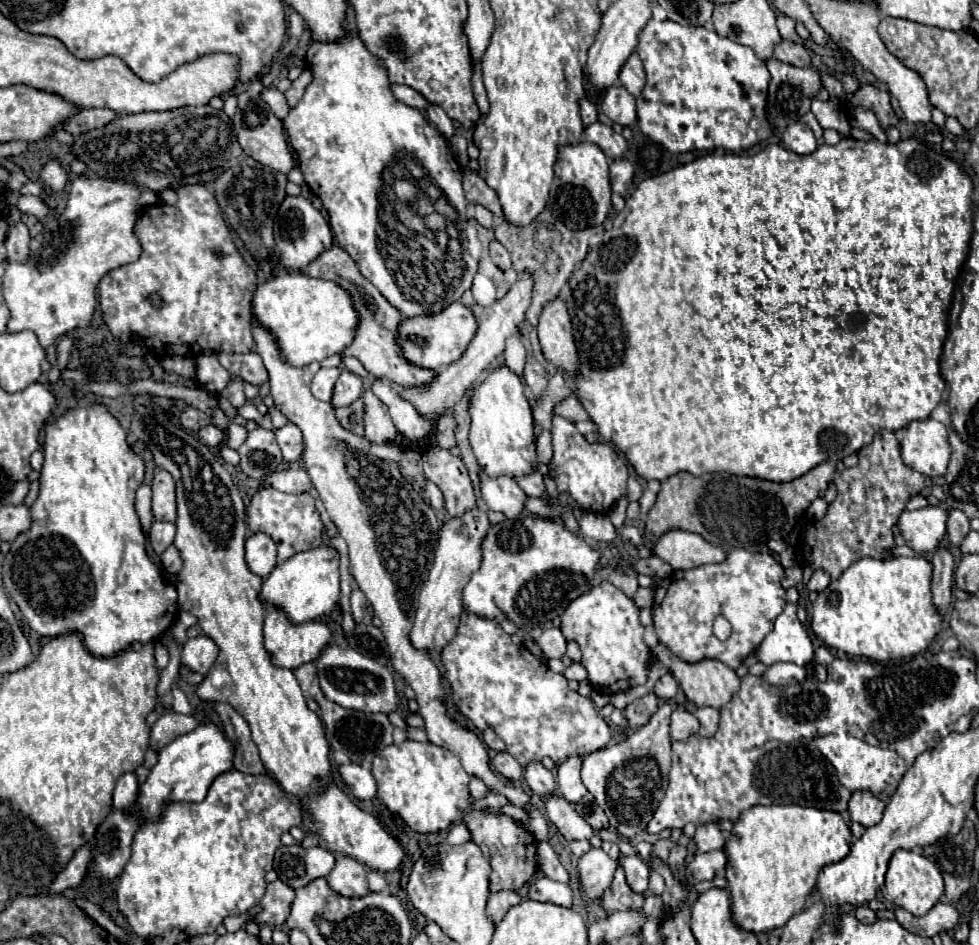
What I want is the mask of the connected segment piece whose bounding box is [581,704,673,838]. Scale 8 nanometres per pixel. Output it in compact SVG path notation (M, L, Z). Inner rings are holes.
M671 704L661 706L651 720L641 726L637 734L613 742L601 750L583 756L581 780L585 788L595 796L597 804L605 810L611 826L625 838L635 838L643 832L653 816L653 808L663 800L669 784L671 770L671 740L669 740L669 716Z

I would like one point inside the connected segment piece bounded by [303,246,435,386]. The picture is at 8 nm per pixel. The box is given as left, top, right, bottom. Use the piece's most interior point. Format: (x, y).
(375, 345)

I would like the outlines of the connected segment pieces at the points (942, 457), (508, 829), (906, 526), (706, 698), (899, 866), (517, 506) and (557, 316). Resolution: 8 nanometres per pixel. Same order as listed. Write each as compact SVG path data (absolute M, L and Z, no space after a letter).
M933 418L911 422L901 440L901 456L907 466L921 474L943 476L951 456L947 426Z
M481 810L467 812L465 814L465 824L473 834L473 842L491 858L491 892L497 890L519 890L523 884L527 884L537 868L537 840L533 838L531 832L527 832L523 826L519 826L511 816L493 816L493 814L483 814Z
M925 506L921 510L903 510L897 526L905 544L917 554L933 552L945 536L947 510L941 506Z
M659 644L655 650L653 650L653 656L657 656L659 662L663 662L671 674L675 676L675 680L679 682L681 690L685 692L687 700L691 704L695 704L695 708L703 708L703 706L711 706L711 708L717 708L721 710L731 698L733 694L739 690L739 676L735 674L735 670L731 670L729 666L725 666L723 662L719 660L703 660L703 662L697 662L697 664L687 664L687 662L681 662L673 652L669 652L663 644Z
M897 850L889 860L889 870L885 874L885 882L881 888L883 896L899 908L905 908L913 916L927 914L943 894L943 878L939 868L929 862L923 854L915 850Z
M485 472L479 474L481 494L489 510L503 512L507 518L517 518L525 508L525 492L509 476L491 478Z
M555 298L543 306L539 316L541 348L547 360L555 362L557 368L565 370L567 376L577 374L577 348L573 340L571 318L561 298Z

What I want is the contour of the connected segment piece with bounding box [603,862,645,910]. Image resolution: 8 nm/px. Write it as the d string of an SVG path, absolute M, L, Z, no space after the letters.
M619 862L613 884L603 896L603 908L605 910L639 910L643 906L643 902L645 902L645 896L637 894L629 888L629 884L625 880L625 872Z

